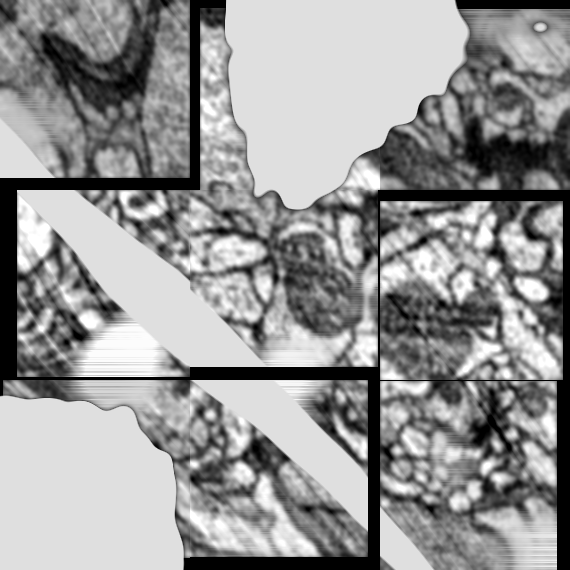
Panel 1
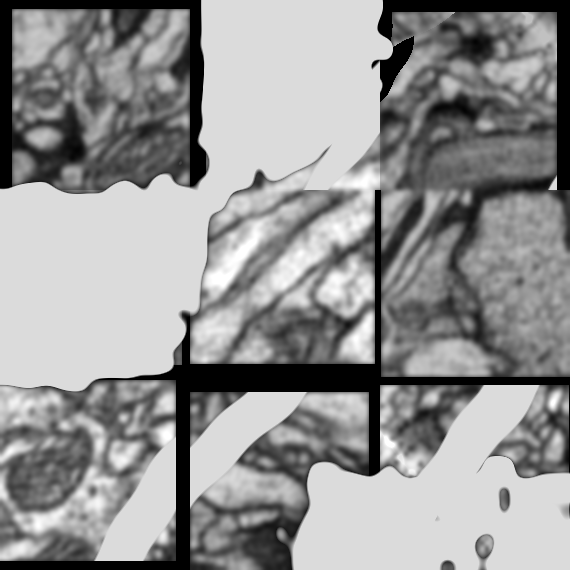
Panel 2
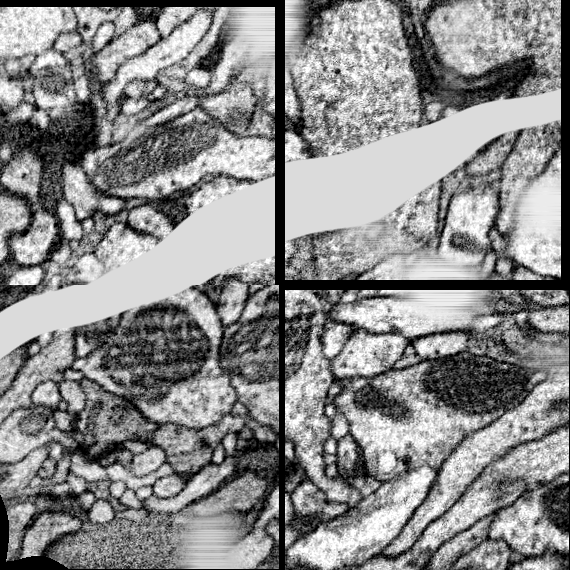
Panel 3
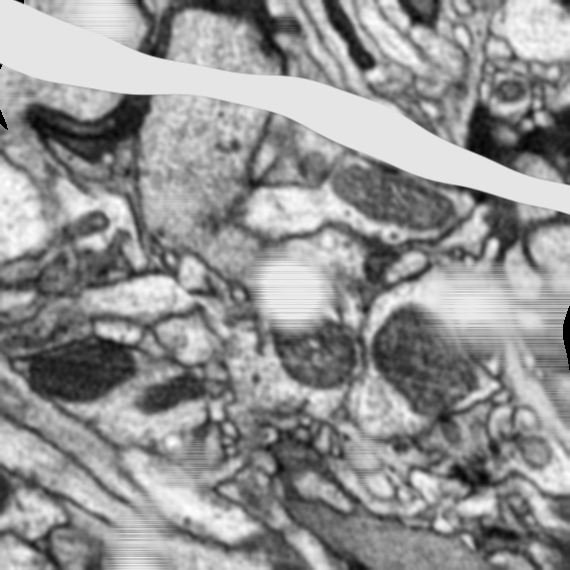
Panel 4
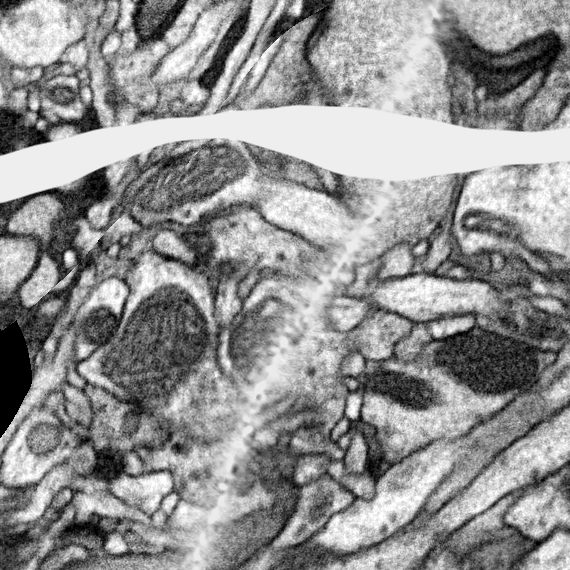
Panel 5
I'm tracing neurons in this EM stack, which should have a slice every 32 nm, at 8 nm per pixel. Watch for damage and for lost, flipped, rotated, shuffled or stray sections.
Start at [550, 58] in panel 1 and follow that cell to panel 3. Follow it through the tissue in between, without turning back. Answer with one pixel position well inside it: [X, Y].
[28, 18]

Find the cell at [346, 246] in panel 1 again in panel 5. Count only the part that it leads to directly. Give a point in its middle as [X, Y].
[229, 303]

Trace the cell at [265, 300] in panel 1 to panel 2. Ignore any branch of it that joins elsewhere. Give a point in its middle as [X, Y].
[123, 454]

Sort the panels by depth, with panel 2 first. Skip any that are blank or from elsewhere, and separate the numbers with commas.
2, 5, 4, 3, 1

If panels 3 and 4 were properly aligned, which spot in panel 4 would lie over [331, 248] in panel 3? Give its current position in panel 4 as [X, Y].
[250, 243]

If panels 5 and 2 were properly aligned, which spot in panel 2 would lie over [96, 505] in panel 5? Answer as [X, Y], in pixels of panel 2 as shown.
[462, 85]

